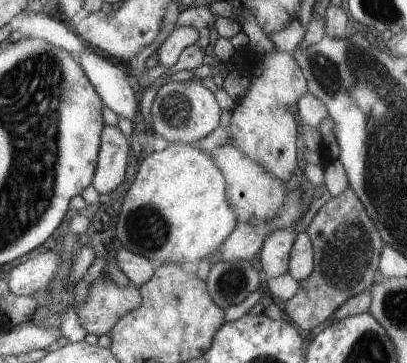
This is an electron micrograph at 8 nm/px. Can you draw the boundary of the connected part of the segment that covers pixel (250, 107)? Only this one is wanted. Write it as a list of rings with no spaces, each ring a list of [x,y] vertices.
[[[273,47],[271,53],[263,57],[253,53],[250,48],[240,53],[243,54],[239,59],[243,68],[252,68],[257,64],[265,68],[258,77],[252,77],[249,73],[249,89],[239,101],[235,101],[228,125],[230,138],[240,152],[262,165],[264,173],[267,172],[269,177],[273,176],[286,183],[293,175],[297,161],[296,121],[287,107],[295,105],[306,92],[306,79],[294,58],[278,51],[276,47]]]

